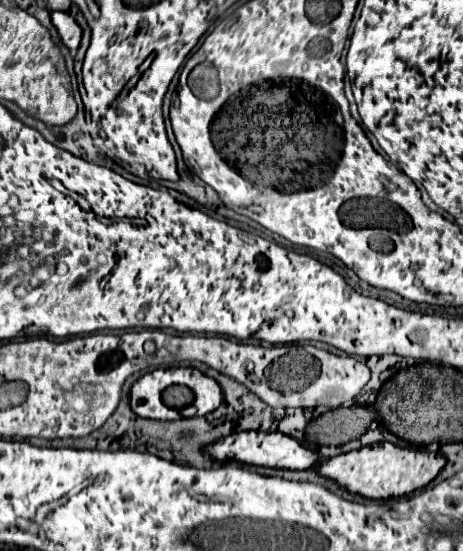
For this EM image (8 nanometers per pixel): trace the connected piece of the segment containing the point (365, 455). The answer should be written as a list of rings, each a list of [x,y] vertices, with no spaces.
[[[376,443],[336,457],[322,459],[316,465],[316,471],[326,479],[336,481],[342,489],[346,489],[352,495],[360,495],[366,499],[390,499],[428,485],[442,471],[444,463],[446,459],[440,453],[428,453],[410,447],[394,447],[392,443]]]

